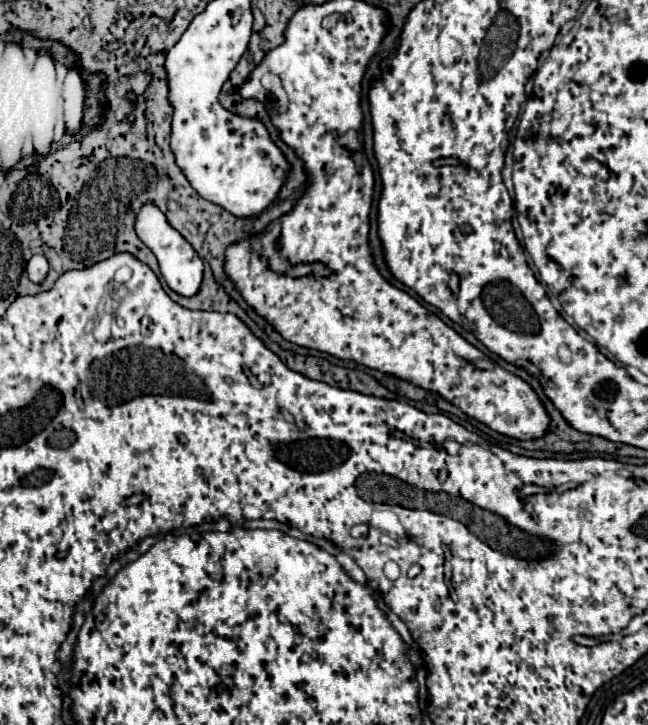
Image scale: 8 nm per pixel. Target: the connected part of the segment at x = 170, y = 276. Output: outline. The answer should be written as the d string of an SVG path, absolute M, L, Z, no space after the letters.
M145 202L139 208L135 232L141 238L141 242L157 256L161 276L171 290L175 290L181 296L193 296L199 292L199 284L203 280L203 260L197 256L193 246L167 222L165 214L157 206L153 206L151 202Z

